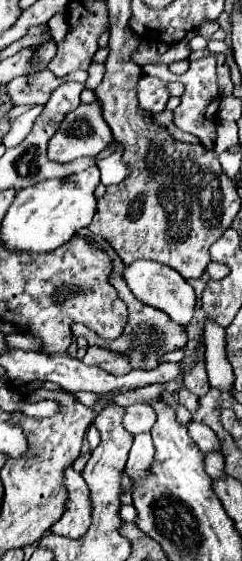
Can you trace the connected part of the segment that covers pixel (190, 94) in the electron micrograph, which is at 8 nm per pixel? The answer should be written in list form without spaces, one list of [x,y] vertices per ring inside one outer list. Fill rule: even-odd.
[[[208,56],[208,58],[202,58],[202,60],[190,62],[188,72],[182,74],[182,76],[172,74],[166,64],[146,64],[144,68],[146,68],[144,72],[146,72],[148,76],[162,78],[164,82],[180,80],[180,82],[184,84],[184,88],[186,88],[184,94],[186,94],[186,96],[182,94],[180,106],[174,110],[174,124],[176,124],[180,130],[198,136],[198,138],[200,138],[200,144],[202,144],[204,148],[210,148],[210,150],[212,150],[212,148],[214,148],[214,142],[216,142],[216,136],[218,136],[218,132],[216,132],[216,126],[218,126],[218,124],[216,124],[216,122],[218,122],[218,118],[216,118],[218,106],[216,106],[216,102],[218,102],[218,98],[220,98],[218,80],[216,80],[216,60],[214,60],[214,56]]]

